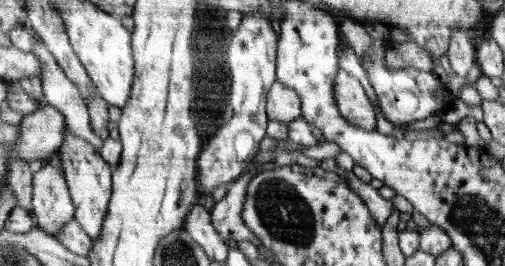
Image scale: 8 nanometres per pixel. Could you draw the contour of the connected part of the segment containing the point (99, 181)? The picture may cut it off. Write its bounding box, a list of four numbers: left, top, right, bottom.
[57,128,114,241]

